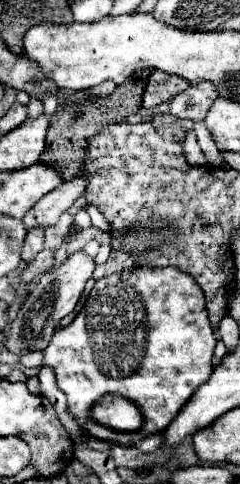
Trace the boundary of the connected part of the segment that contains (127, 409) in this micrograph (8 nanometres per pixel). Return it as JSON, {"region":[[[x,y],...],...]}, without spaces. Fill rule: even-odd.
{"region":[[[102,397],[92,411],[94,421],[118,429],[118,431],[138,431],[142,427],[142,415],[132,401],[126,397]]]}

